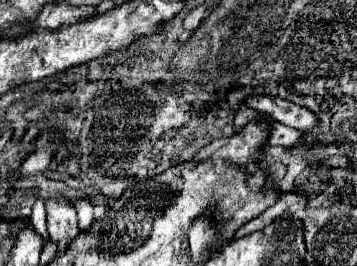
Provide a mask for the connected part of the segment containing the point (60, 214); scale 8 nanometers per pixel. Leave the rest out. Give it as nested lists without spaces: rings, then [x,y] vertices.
[[[65,199],[47,201],[47,231],[51,241],[55,243],[59,243],[61,239],[71,243],[79,235],[77,213],[69,201]]]

